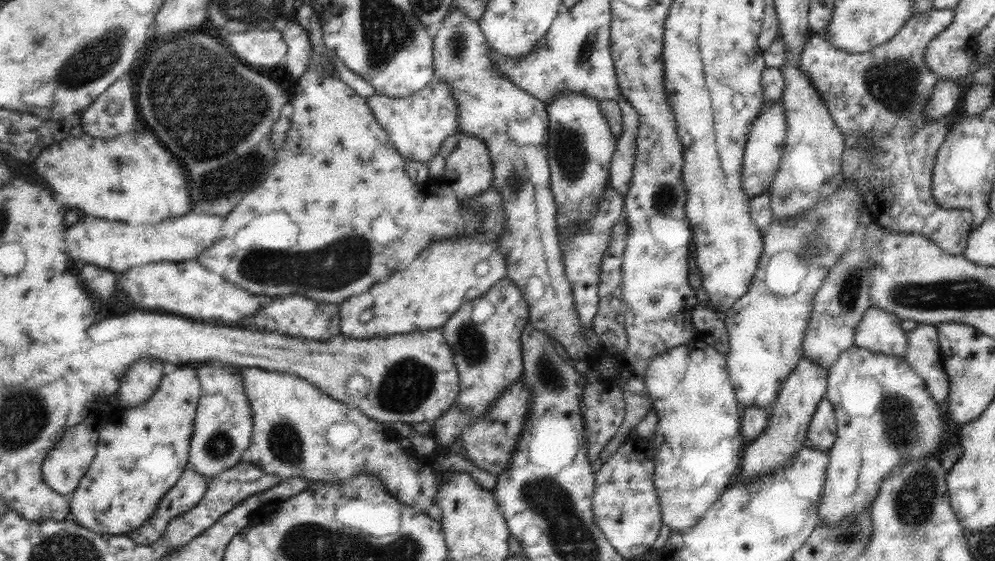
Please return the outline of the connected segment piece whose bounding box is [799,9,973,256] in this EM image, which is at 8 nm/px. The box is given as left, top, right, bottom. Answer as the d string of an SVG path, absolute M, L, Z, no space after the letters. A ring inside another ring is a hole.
M930 9L918 12L900 27L896 34L885 42L863 53L849 53L834 48L832 44L816 33L810 33L801 48L801 70L808 75L812 86L819 92L836 126L844 135L844 150L841 156L842 172L848 181L856 181L863 194L872 221L896 234L918 234L936 244L942 251L952 256L962 255L970 236L973 216L963 209L944 209L932 196L932 169L936 151L944 142L951 124L947 116L938 120L928 120L925 108L931 99L936 75L924 60L928 43L943 32L954 18L954 9ZM857 136L865 136L871 147L867 151L857 149Z

